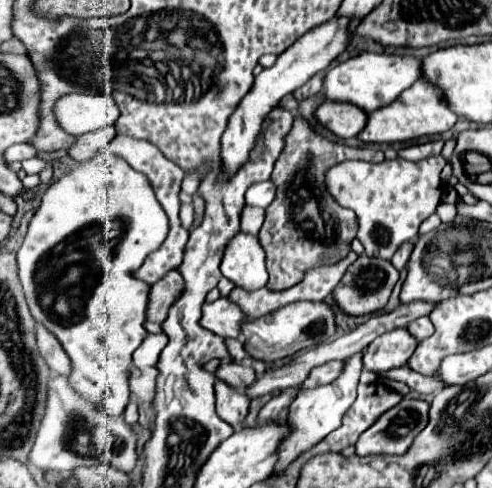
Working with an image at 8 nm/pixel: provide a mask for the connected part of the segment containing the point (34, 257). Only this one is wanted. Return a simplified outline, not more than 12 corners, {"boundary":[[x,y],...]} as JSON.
{"boundary":[[104,150],[50,184],[18,250],[72,388],[122,414],[148,334],[134,272],[168,218]]}

